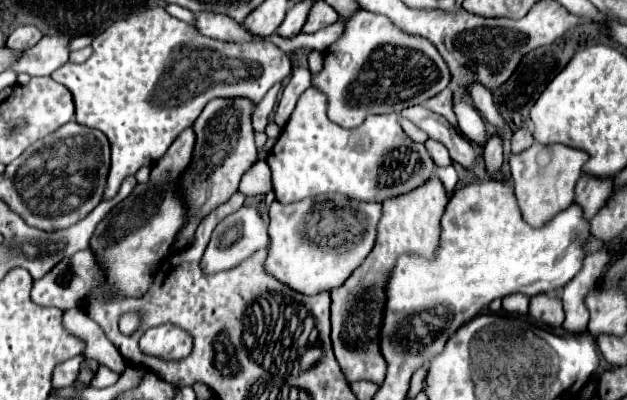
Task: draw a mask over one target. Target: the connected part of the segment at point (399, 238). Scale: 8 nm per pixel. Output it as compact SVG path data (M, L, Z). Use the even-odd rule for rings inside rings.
M438 176L418 186L408 194L396 198L386 198L382 202L382 218L378 222L378 236L372 252L360 268L344 282L344 286L332 290L332 344L336 360L348 382L370 380L382 384L386 376L386 362L380 354L380 320L386 302L386 278L396 258L406 252L416 252L424 258L432 258L440 240L440 218L444 206L448 204L448 194Z

